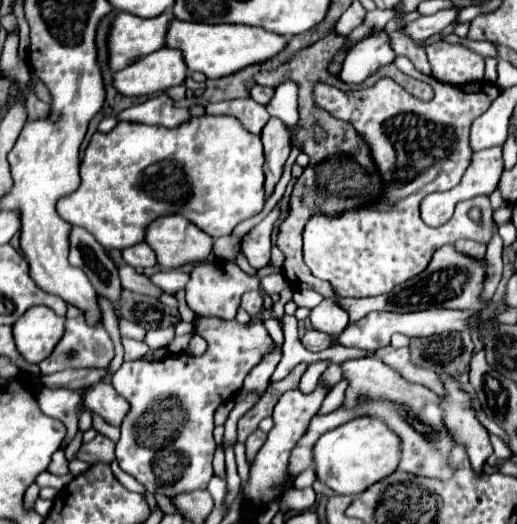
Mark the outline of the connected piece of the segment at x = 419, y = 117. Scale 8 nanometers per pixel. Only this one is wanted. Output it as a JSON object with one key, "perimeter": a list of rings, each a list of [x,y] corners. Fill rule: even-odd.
{"perimeter":[[[397,56],[393,64],[407,76],[431,84],[435,98],[431,102],[421,102],[407,94],[399,84],[391,82],[391,78],[381,78],[371,88],[351,92],[343,92],[325,82],[313,86],[315,106],[329,112],[333,118],[351,122],[367,140],[385,184],[385,194],[373,208],[367,206],[345,212],[339,218],[313,216],[305,226],[303,260],[313,276],[333,284],[339,298],[385,294],[393,286],[421,274],[439,246],[455,244],[455,240],[489,244],[493,236],[493,210],[487,196],[459,202],[453,218],[439,228],[425,226],[419,218],[419,204],[427,194],[451,190],[459,184],[473,156],[469,146],[471,124],[477,118],[477,112],[485,112],[499,96],[499,88],[489,82],[449,86],[433,76],[421,74],[403,56]],[[471,206],[481,208],[479,224],[467,218],[467,208]]]}

